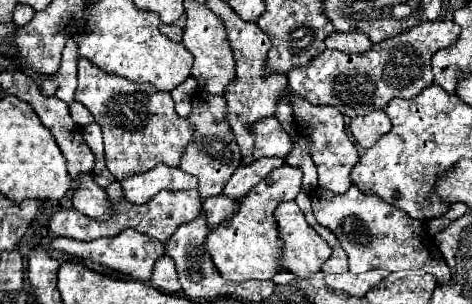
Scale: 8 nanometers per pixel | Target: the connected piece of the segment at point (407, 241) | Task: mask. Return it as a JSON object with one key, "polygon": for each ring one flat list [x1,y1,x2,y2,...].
{"polygon":[[351,186,341,196,327,192,325,188,315,188,309,192,309,198,313,200,317,222,331,228,347,252,349,272,361,274,371,268,385,268,389,272,413,270,431,274,439,286,449,284,451,270,421,220,411,220,409,214,379,200,377,194,365,194,357,186]]}

